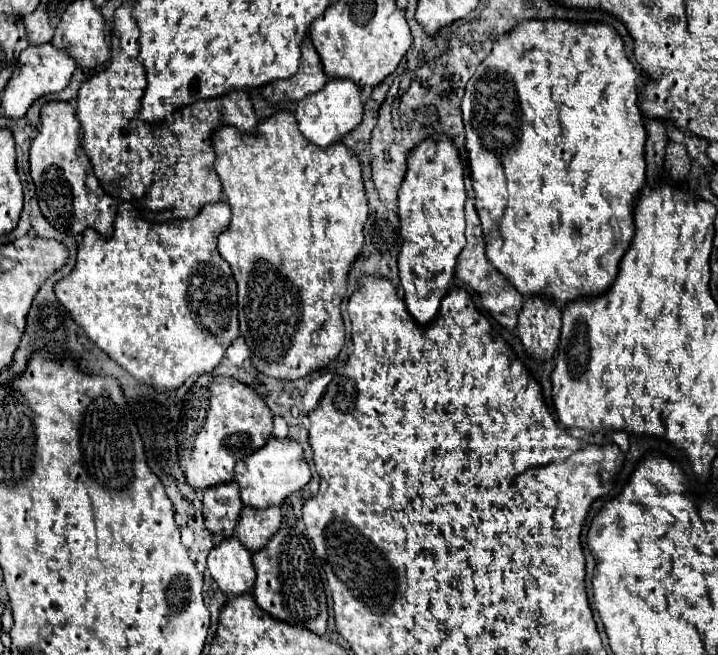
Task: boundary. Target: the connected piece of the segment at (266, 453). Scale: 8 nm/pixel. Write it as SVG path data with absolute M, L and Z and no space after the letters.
M269 437L263 449L257 449L255 453L251 453L251 457L241 459L235 465L235 481L241 487L241 501L247 507L255 507L255 509L281 505L281 501L287 495L305 487L309 479L311 479L311 469L305 459L305 451L295 439L289 437L287 439Z

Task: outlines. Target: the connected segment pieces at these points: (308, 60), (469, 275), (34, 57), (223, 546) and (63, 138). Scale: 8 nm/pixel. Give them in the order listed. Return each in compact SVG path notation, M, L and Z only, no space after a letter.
M307 35L301 43L301 61L299 61L297 75L293 75L291 79L273 81L273 83L265 85L261 89L261 93L271 103L283 101L283 99L299 101L311 93L319 91L319 87L323 87L325 83L327 83L327 75L323 71L321 59L311 43L311 37Z
M469 197L467 203L465 203L465 219L467 219L467 231L465 231L465 237L467 237L467 245L463 247L463 251L459 253L459 259L457 259L457 267L455 267L455 273L457 277L461 277L467 287L471 287L473 291L477 291L481 295L481 305L491 313L493 319L497 319L499 325L507 327L509 331L515 329L517 325L517 313L521 309L521 303L523 303L523 295L519 291L515 291L511 287L511 283L499 275L493 265L489 263L489 259L485 257L485 239L481 235L481 221L477 217L477 211L475 211L475 201Z
M43 43L39 47L29 45L19 55L19 71L21 71L21 75L13 73L13 77L9 79L7 87L1 93L1 113L7 115L7 117L13 117L13 119L23 117L27 113L29 105L35 99L39 99L39 97L43 97L47 93L55 93L55 91L65 89L71 75L73 75L73 71L75 71L75 67L77 67L75 59L71 59L67 55L67 51L59 51L51 43Z
M227 537L213 547L207 557L207 569L219 589L227 595L241 595L253 589L255 569L251 551L247 551L237 537Z
M49 101L41 107L41 127L39 135L31 141L29 161L31 177L35 181L37 199L47 221L69 235L79 235L87 227L99 231L101 235L113 233L113 219L117 213L117 201L107 195L95 179L95 171L87 159L87 153L81 151L79 131L81 123L75 113L75 105L63 101Z

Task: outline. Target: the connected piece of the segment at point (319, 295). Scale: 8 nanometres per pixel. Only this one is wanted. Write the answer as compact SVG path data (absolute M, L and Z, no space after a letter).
M277 111L271 117L265 117L263 121L257 123L253 133L241 133L237 127L223 125L215 129L211 135L211 145L217 155L215 161L215 171L223 183L223 193L227 201L231 203L231 223L225 233L219 235L219 253L223 259L231 265L233 277L239 287L239 331L245 337L249 349L251 349L251 361L253 365L275 379L301 379L321 367L325 367L329 361L337 357L337 353L343 347L345 341L345 327L341 319L341 301L347 291L345 277L351 269L351 263L355 261L357 253L363 247L363 225L367 221L367 197L365 197L365 187L363 187L363 177L361 177L361 163L353 151L349 151L347 145L333 143L331 147L315 147L315 143L309 143L295 121L295 115L291 111Z

